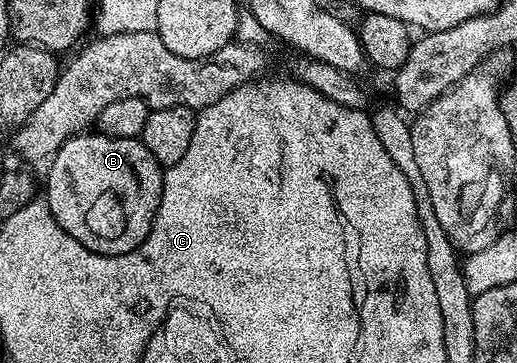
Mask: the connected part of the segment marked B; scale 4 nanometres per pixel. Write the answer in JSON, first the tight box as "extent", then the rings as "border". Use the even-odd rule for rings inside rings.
{"extent":[46,130,164,256],"border":[[[85,130],[68,141],[51,157],[48,168],[48,193],[46,199],[50,214],[82,246],[104,256],[121,256],[132,252],[144,241],[152,229],[152,219],[162,198],[164,173],[162,165],[146,150],[143,139],[114,138],[96,130]]]}

